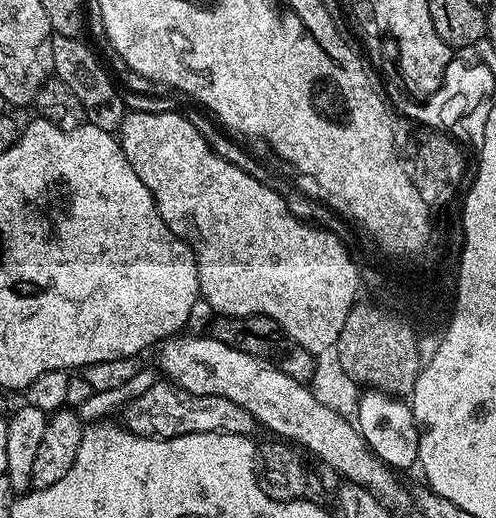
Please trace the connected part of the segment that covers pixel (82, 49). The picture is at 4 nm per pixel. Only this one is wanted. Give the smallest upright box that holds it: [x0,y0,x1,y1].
[53,34,127,132]

